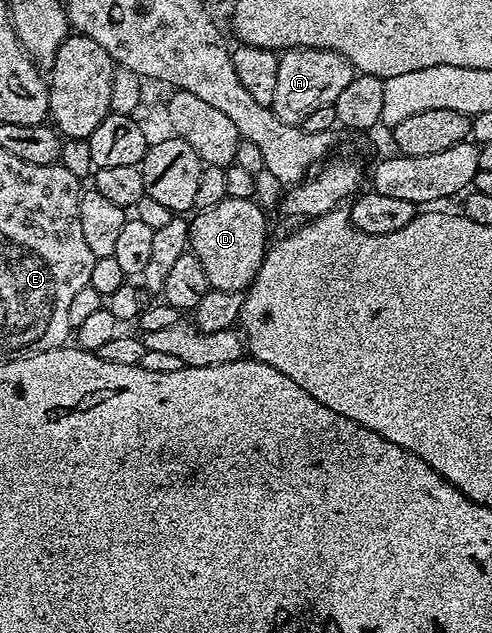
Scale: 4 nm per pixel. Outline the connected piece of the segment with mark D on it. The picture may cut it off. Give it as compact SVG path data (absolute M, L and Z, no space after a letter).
M225 198L217 205L199 211L196 219L190 220L189 251L201 261L208 288L246 292L267 257L267 215L268 212L255 199Z

